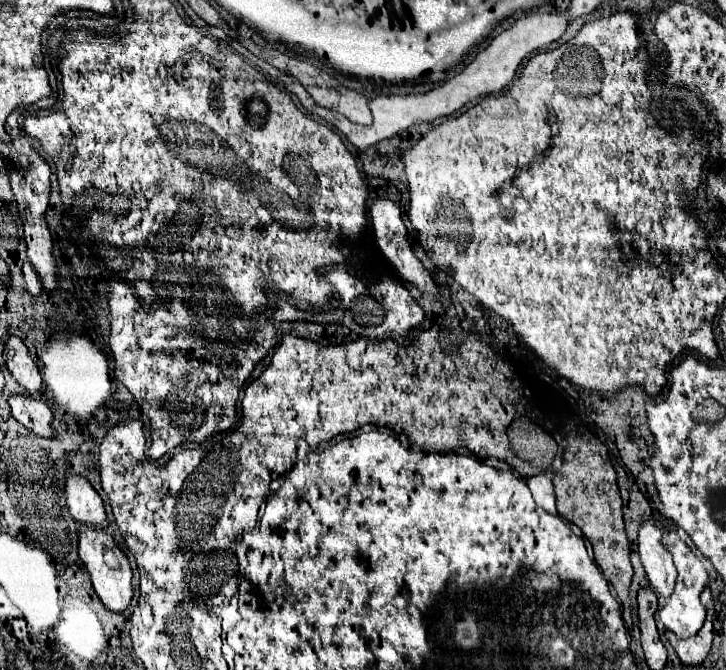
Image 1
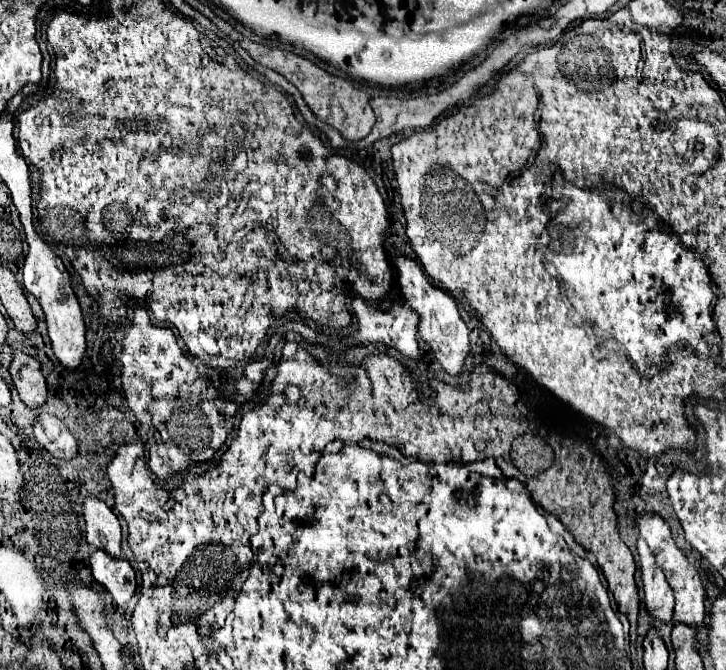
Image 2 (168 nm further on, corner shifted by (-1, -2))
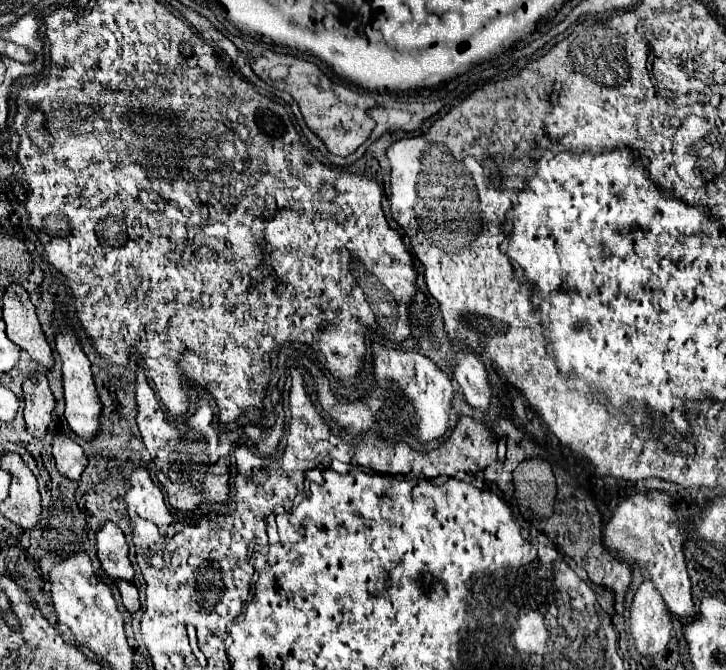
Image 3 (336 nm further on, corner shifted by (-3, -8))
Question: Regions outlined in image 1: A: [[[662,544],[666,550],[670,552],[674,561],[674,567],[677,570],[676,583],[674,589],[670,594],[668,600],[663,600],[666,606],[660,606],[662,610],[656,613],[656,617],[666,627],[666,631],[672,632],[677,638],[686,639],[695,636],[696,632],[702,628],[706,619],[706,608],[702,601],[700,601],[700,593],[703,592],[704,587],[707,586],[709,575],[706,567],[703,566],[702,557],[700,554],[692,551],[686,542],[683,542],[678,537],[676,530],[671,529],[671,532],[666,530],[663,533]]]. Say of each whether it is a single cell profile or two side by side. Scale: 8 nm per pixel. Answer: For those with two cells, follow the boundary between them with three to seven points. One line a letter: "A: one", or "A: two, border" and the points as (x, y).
A: one

